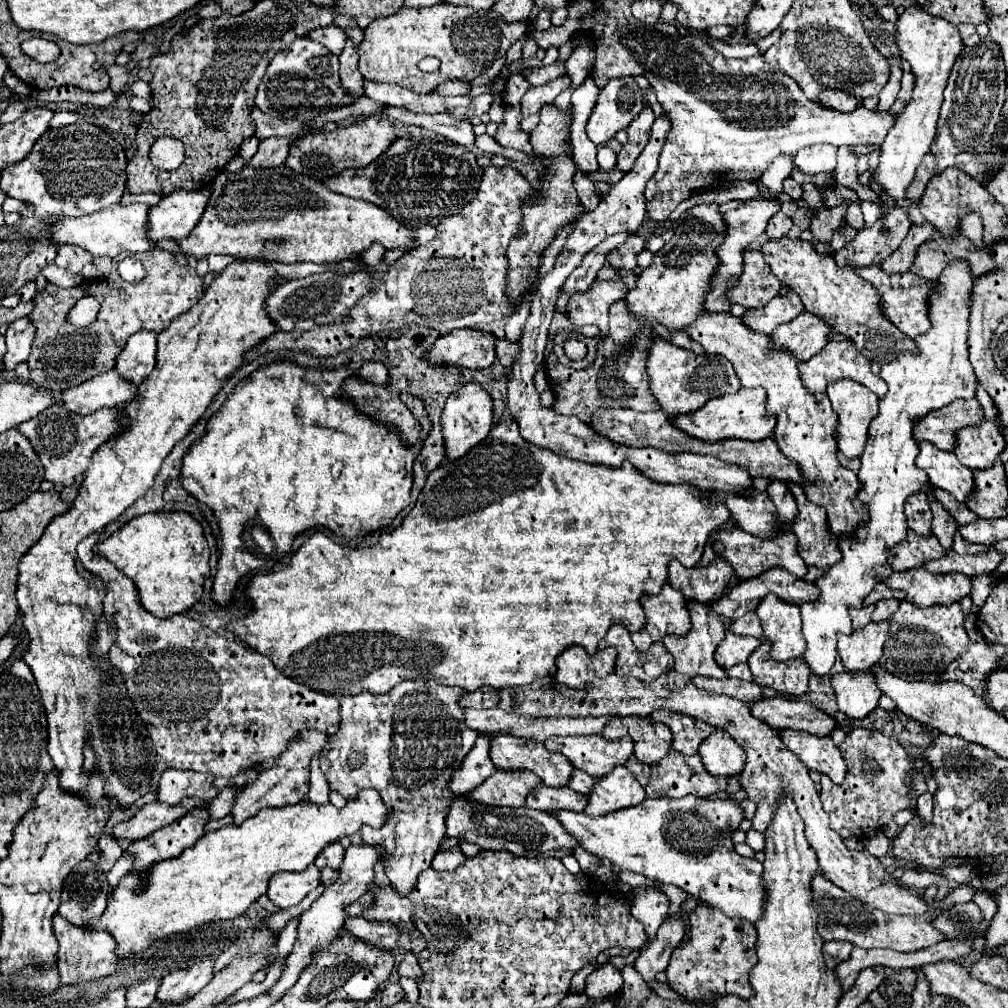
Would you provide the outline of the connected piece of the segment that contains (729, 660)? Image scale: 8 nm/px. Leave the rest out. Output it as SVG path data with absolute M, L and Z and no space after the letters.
M728 631L724 641L718 645L718 649L714 653L714 659L720 667L728 669L732 665L748 661L748 657L752 655L752 651L758 645L760 645L760 639L756 639L756 637L740 637L740 635L732 635Z

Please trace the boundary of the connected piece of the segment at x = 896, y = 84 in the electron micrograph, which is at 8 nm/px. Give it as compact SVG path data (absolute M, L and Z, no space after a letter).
M888 57L888 63L892 67L892 75L890 75L890 81L886 83L886 87L880 91L880 101L876 105L876 111L888 111L900 91L900 77L902 77L900 61L896 57Z

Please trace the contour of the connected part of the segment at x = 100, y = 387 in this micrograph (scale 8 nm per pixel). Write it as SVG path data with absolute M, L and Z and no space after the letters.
M118 371L100 373L80 387L72 387L62 393L62 403L68 411L78 415L94 413L102 407L120 407L138 397L138 387L128 383L128 379L120 379Z

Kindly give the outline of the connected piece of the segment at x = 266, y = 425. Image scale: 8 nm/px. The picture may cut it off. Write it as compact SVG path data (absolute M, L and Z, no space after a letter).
M288 361L260 367L234 387L220 411L206 423L206 435L194 441L184 457L180 471L182 487L206 503L220 525L222 555L212 587L212 599L220 607L230 605L238 581L248 571L258 565L274 565L284 557L292 549L296 535L322 525L342 539L364 537L388 527L410 503L412 465L432 427L428 413L420 399L400 395L422 427L416 447L404 447L404 441L394 431L372 423L372 419L364 419L364 415L356 415L346 399L335 395L341 393L341 386L336 383L342 383L346 373L346 367L314 371Z

